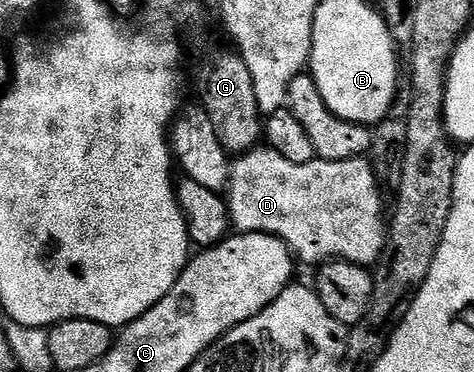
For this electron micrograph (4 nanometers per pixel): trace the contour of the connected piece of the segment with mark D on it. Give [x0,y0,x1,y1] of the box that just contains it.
[227,146,388,267]

